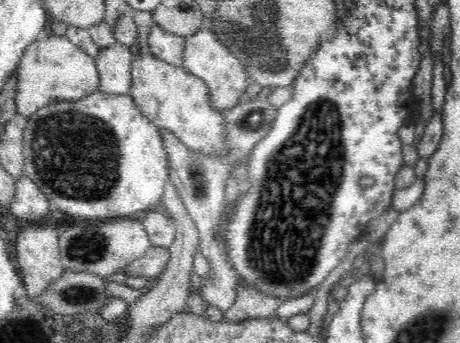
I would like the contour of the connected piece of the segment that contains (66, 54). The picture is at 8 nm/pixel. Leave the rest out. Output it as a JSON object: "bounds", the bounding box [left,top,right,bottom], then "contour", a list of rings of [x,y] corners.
{"bounds":[17,33,100,119],"contour":[[[51,33],[48,38],[33,41],[25,49],[17,69],[17,110],[19,115],[25,115],[28,119],[45,106],[51,106],[57,102],[80,101],[99,89],[100,77],[96,60],[67,39],[67,36]]]}

